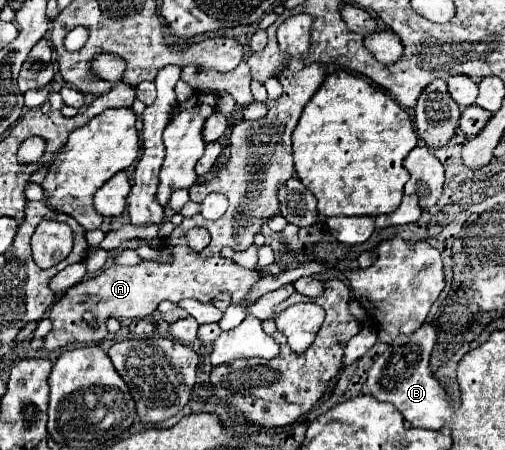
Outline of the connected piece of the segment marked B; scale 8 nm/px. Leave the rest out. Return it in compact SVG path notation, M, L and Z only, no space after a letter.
M422 325L410 337L400 335L392 345L384 347L380 357L374 361L370 369L370 377L366 381L366 393L378 401L394 405L412 427L420 429L442 429L448 425L452 417L452 407L448 403L446 391L438 385L430 371L430 353L436 343L436 331L432 325Z

